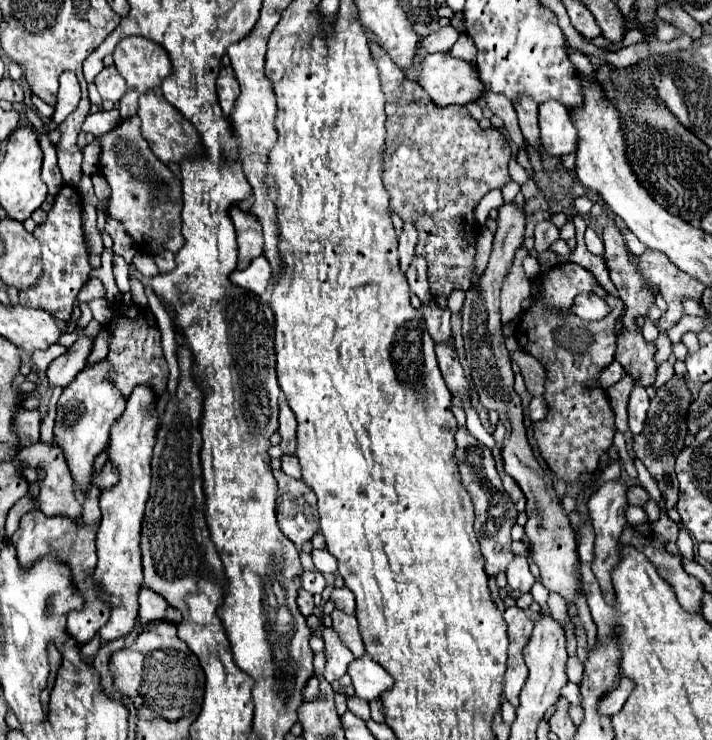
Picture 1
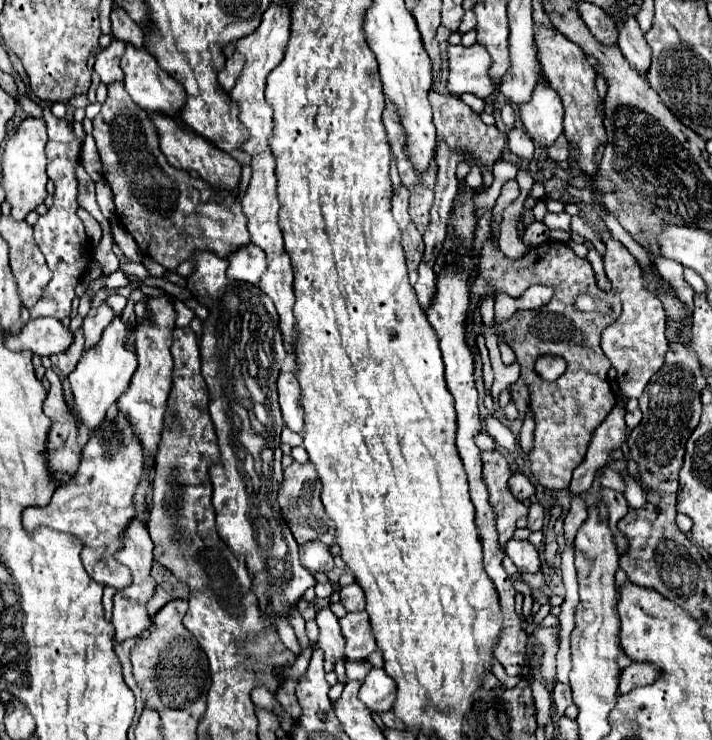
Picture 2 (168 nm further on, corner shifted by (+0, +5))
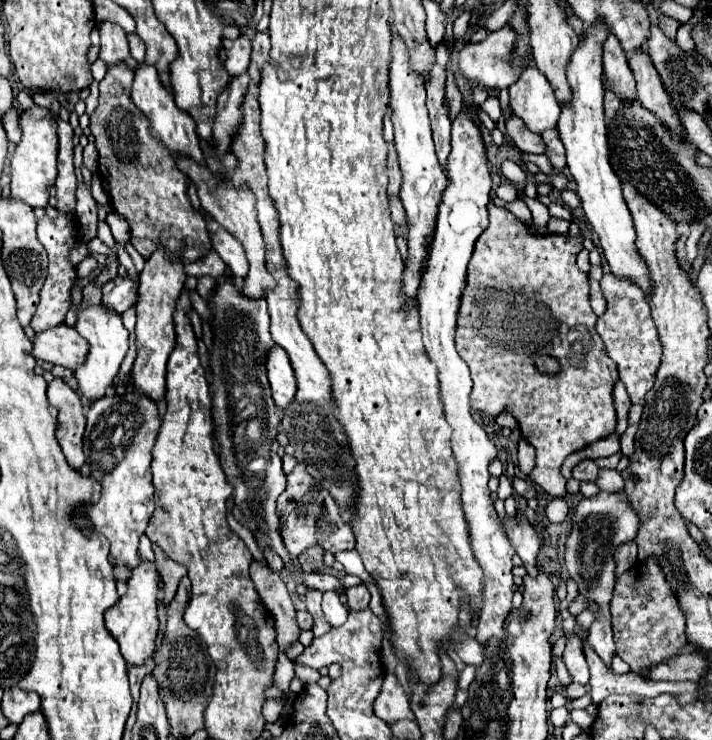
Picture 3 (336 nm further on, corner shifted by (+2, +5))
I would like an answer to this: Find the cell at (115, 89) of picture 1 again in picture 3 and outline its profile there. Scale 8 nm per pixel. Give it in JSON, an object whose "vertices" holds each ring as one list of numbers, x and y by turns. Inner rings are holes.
{"vertices":[[104,21,100,25,100,59,110,67,116,63,126,63,130,69,138,65,128,51,128,41,126,33,120,25]]}

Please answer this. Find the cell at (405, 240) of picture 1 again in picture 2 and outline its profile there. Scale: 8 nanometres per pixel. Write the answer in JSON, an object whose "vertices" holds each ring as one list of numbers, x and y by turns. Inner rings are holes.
{"vertices":[[400,185,396,191,394,191,394,197,392,197,392,215,398,223,398,227,404,231,408,225,410,225,410,217,408,217,408,197,410,197,410,191]]}

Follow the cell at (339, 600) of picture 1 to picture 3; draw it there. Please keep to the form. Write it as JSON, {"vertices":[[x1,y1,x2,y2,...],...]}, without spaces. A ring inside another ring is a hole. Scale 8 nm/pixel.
{"vertices":[[356,585,356,587,346,589,346,597,348,597,348,607,354,611,362,611,370,603,370,593,366,585]]}

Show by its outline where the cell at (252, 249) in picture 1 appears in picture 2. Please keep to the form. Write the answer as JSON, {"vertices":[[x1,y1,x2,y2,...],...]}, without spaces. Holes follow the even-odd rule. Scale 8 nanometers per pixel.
{"vertices":[[122,81,108,85,108,99,92,123,92,135,102,157,102,175,114,193,116,213,142,253,174,271,198,251,228,257,238,247,250,243,240,203,230,193,220,197,202,179,194,179,166,161,150,115,130,101]]}

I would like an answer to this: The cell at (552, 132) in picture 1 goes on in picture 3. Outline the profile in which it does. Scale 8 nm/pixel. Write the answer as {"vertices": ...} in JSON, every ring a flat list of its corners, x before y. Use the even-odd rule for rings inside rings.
{"vertices":[[536,67,522,71,520,79,510,85,510,107,532,133,556,129,560,105,550,83]]}

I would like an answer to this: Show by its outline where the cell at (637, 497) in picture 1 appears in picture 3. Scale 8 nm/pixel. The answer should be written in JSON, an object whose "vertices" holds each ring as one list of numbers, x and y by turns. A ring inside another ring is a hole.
{"vertices":[[582,461,574,467,572,477,578,479,578,481,596,481,598,471,600,471,600,467,594,461]]}

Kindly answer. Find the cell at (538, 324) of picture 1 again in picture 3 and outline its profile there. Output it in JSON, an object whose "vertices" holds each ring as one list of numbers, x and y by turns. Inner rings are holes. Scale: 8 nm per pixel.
{"vertices":[[488,203,488,213,490,213,490,225,488,229,478,237,472,259,468,263,468,281,466,281,466,289,462,293,462,305,458,311,458,327,456,327,456,347,460,357,468,363,470,373,472,373,472,393,470,393,470,405,472,409,492,415,496,417,500,411,508,409,520,423,520,431,522,437,532,443,532,447,536,449,536,465,530,473,530,479,542,487,546,493,550,493,552,497,564,497,566,495,566,479,560,473,560,467,564,463,564,459,574,453,584,449,586,445,604,439,608,435,614,433,616,427,616,413,614,413,614,405,612,405,612,387,618,381,618,371,616,371,616,363,612,359,608,359,606,351,604,351,604,343,598,337,594,325,596,325,596,313,590,307,590,285,588,285,588,275,584,271,578,269,576,265,576,255,582,249,582,237,572,239,570,235,544,235,544,237,536,237,528,231,528,227,524,223,520,223,508,209,504,207,496,207,494,203],[536,355,552,355,560,361,562,365,562,373,558,375,546,375,540,373,535,366]]}

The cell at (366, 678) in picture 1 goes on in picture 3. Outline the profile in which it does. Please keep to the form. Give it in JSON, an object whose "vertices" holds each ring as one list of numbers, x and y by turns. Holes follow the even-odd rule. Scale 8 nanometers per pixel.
{"vertices":[[388,673,384,677,382,689,374,701,374,713,386,723,394,723,398,719,414,719,414,713,408,705,408,697,402,685,398,683,396,675]]}

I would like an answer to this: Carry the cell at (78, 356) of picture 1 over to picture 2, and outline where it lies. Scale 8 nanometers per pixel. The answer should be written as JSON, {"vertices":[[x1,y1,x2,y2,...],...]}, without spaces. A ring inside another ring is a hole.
{"vertices":[[102,301,102,305,100,307,92,307,90,309,90,313,86,315,86,319,84,319,84,335,86,335,86,347,92,347,92,345,96,345,96,341,100,339,100,335,102,335,102,331,112,323,112,319,114,319,114,311,108,307,108,303,106,301]]}

